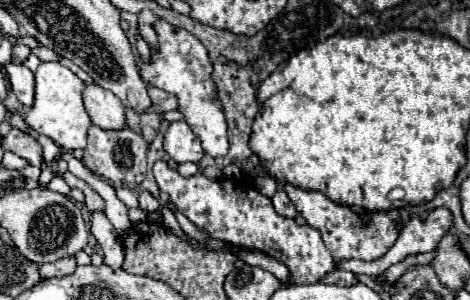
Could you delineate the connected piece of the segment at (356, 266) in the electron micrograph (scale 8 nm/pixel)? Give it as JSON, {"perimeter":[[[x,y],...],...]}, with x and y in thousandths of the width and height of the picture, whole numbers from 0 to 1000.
{"perimeter":[[[926,693],[921,707],[913,707],[913,720],[904,733],[891,727],[874,727],[845,807],[806,860],[777,873],[777,867],[734,867],[730,880],[721,880],[717,893],[730,900],[747,900],[755,913],[781,913],[781,920],[802,920],[811,907],[819,907],[819,893],[853,873],[862,853],[870,847],[891,847],[891,840],[913,840],[921,827],[930,827],[934,800],[960,773],[964,753],[964,713],[951,693]]]}

